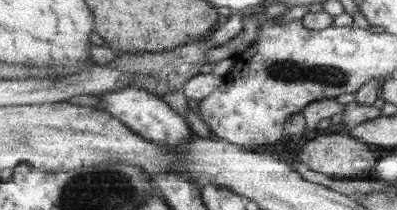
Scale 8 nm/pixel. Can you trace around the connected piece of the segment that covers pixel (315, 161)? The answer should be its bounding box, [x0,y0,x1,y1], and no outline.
[293,134,379,179]

